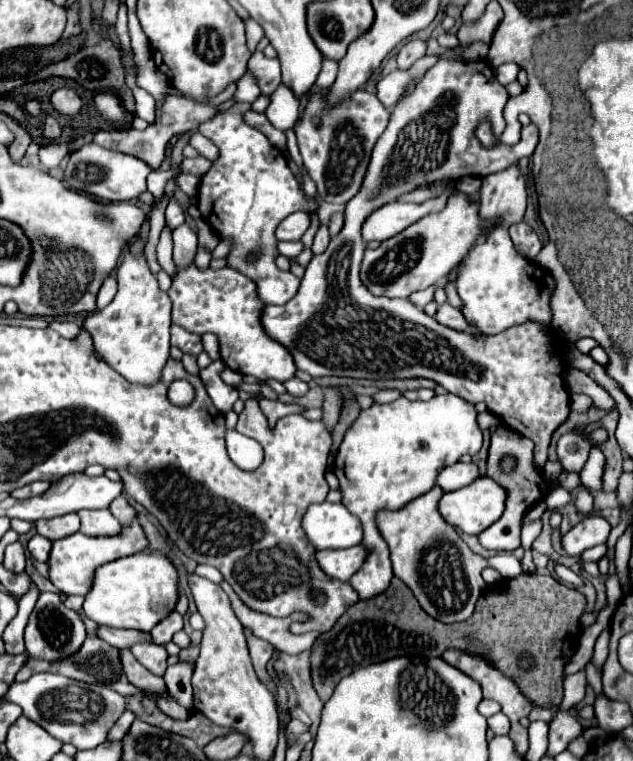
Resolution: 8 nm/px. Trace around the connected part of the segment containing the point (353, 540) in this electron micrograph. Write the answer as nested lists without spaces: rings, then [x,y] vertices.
[[[319,502],[311,504],[301,518],[309,542],[317,550],[339,550],[357,546],[363,538],[363,528],[343,504]]]

